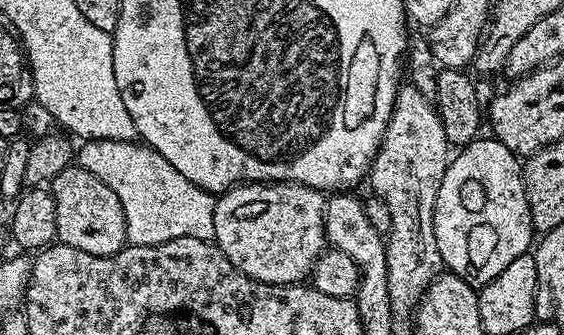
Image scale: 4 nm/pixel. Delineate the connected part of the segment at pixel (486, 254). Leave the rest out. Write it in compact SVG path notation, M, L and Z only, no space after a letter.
M493 137L473 139L446 164L444 181L440 181L440 193L436 193L436 249L440 249L445 270L470 283L475 289L481 289L500 277L500 273L504 273L504 269L508 269L516 257L527 254L535 242L536 232L522 176L523 166L523 160L514 155L508 145Z

